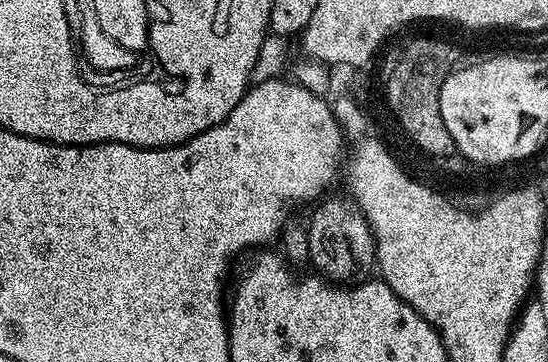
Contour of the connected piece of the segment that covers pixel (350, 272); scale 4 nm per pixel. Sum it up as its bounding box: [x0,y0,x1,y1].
[307,197,377,284]

